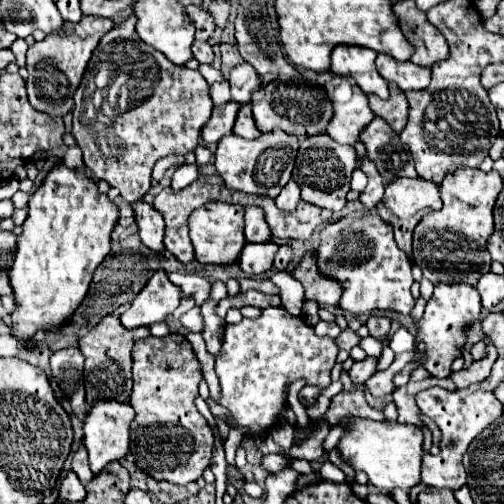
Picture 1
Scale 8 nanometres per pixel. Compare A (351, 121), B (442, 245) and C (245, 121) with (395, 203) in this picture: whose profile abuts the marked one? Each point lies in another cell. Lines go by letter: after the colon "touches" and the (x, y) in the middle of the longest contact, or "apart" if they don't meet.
A: apart
B: touches (423, 217)
C: apart

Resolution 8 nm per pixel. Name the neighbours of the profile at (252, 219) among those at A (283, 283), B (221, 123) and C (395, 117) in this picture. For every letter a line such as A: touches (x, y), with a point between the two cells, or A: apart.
A: apart
B: apart
C: apart

